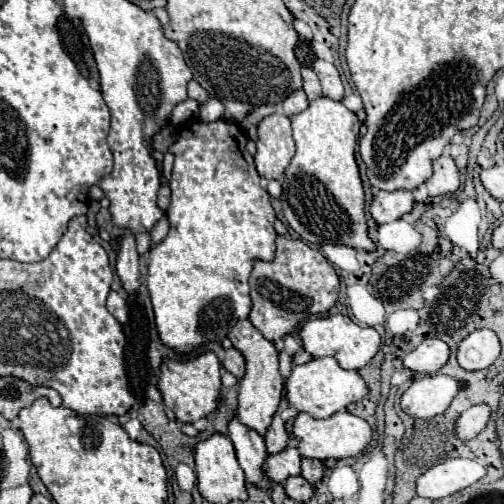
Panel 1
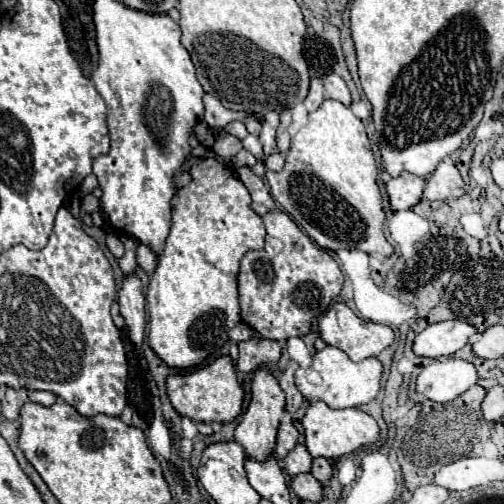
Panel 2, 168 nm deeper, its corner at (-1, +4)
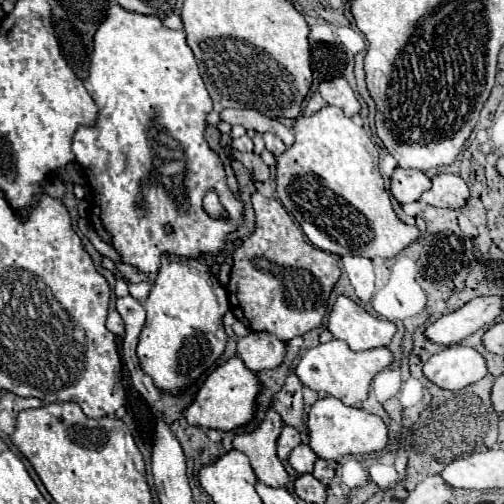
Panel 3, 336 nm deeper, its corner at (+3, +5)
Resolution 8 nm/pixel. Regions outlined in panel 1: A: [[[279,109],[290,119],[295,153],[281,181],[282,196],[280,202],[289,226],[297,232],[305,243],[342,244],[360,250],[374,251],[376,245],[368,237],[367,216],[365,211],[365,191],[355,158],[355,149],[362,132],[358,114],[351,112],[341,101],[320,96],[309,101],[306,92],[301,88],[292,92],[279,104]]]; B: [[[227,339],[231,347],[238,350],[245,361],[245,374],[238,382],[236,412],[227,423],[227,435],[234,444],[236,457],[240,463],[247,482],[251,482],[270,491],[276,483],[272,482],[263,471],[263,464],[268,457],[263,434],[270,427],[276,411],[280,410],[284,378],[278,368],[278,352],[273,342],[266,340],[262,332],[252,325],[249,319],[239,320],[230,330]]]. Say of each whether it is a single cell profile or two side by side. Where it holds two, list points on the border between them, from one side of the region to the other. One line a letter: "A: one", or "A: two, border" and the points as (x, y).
A: two, border (310, 101), (304, 109), (289, 117)
B: two, border (236, 412), (237, 417), (243, 423), (262, 435)

